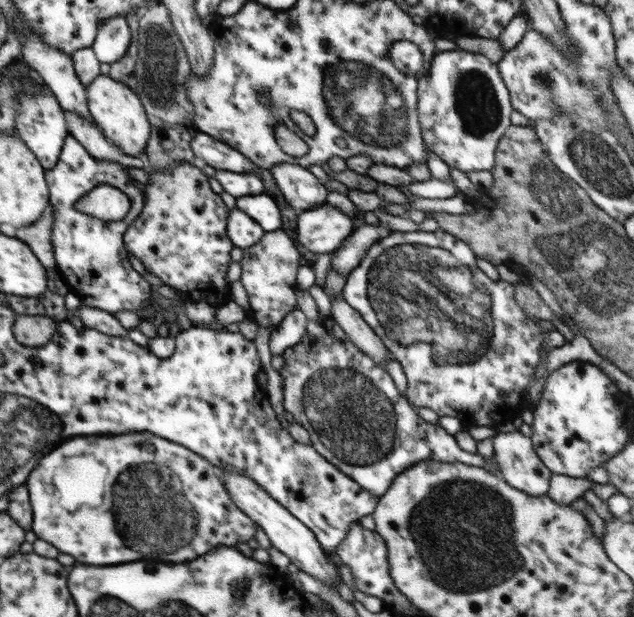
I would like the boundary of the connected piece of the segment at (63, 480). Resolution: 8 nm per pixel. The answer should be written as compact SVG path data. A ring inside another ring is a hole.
M150 431L128 432L124 436L120 436L120 434L100 436L98 440L92 440L92 438L96 438L96 436L72 438L57 446L56 450L52 450L46 458L38 463L38 466L27 478L24 485L29 490L30 504L32 512L34 512L32 514L32 518L34 518L32 531L35 534L38 532L36 536L40 540L50 542L60 552L74 556L82 564L108 566L108 564L134 562L134 560L142 558L142 554L156 554L156 552L166 552L166 558L170 558L170 562L188 562L188 560L204 556L206 552L210 552L214 548L220 546L236 548L239 542L247 543L250 539L252 540L252 537L255 538L258 526L232 502L223 481L218 478L219 467L210 464L199 454L181 444L156 436ZM112 512L116 516L116 528L122 530L122 538L112 528L114 526Z

